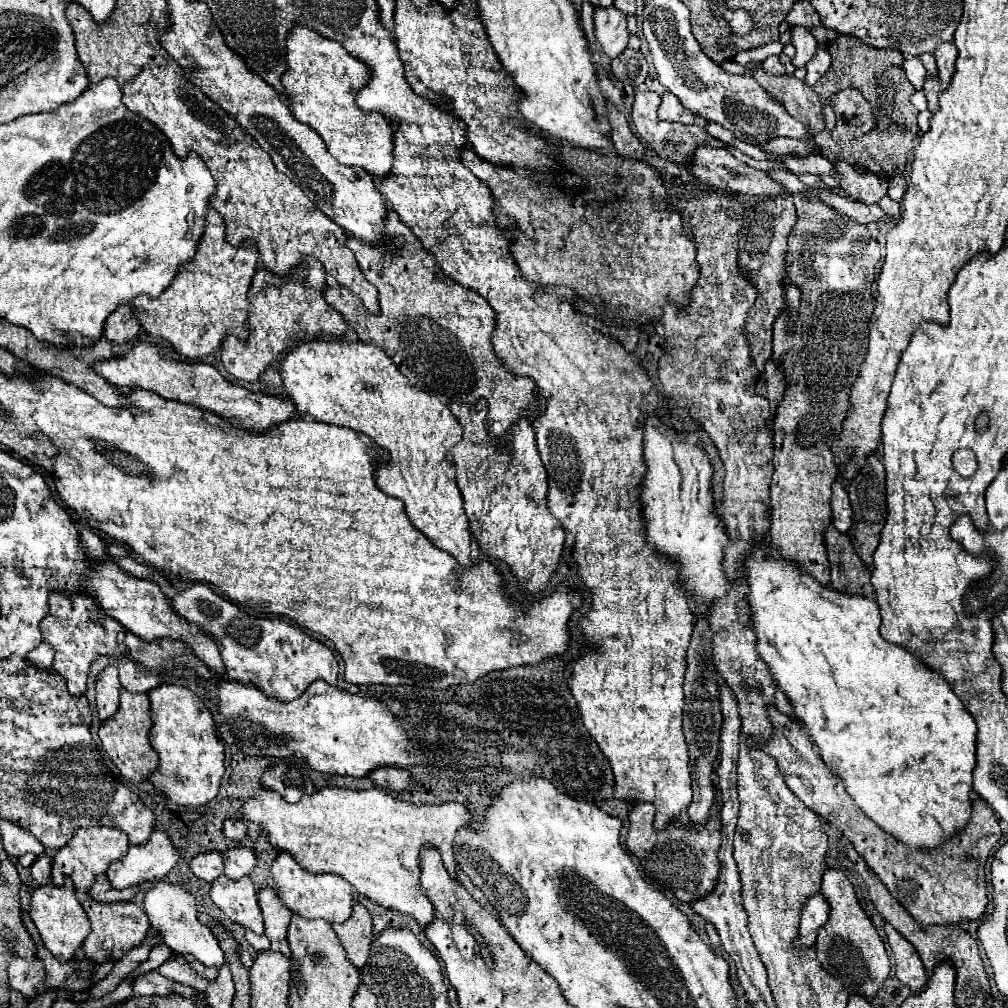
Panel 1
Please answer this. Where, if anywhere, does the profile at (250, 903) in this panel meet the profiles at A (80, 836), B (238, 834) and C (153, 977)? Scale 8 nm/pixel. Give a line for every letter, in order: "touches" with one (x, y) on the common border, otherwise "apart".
A: apart
B: apart
C: apart

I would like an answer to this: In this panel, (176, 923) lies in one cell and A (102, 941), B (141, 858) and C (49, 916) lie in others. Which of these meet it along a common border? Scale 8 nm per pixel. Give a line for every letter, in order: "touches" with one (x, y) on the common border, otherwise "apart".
A: touches (147, 916)
B: touches (155, 881)
C: apart

